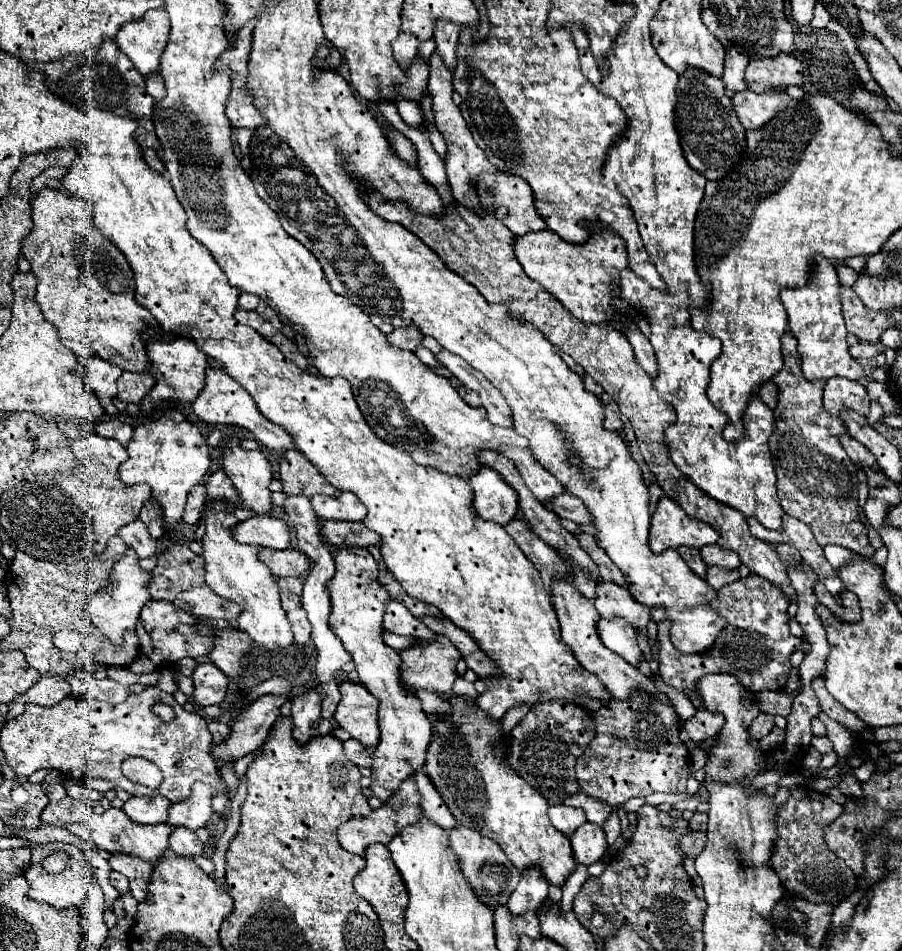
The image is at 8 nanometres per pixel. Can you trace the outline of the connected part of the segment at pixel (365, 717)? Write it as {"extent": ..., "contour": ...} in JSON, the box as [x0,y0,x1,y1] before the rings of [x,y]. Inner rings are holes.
{"extent":[334,682,378,748],"contour":[[[358,682],[340,684],[342,700],[334,712],[334,720],[340,728],[350,732],[362,746],[372,748],[378,744],[378,700]]]}

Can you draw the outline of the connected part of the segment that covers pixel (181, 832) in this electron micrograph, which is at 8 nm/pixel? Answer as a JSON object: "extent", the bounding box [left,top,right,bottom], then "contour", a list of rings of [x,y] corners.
{"extent":[170,826,202,858],"contour":[[[182,826],[182,828],[176,828],[172,832],[170,850],[176,856],[192,858],[192,856],[200,856],[202,854],[202,842],[196,838],[196,834],[192,830],[184,830],[184,826]]]}

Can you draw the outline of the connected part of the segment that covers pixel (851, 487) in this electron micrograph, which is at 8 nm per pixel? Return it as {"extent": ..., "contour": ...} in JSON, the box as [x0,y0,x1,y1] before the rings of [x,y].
{"extent":[768,332,874,556],"contour":[[[790,332],[782,336],[782,354],[784,354],[784,368],[772,378],[772,382],[778,388],[778,408],[774,410],[776,430],[768,440],[772,462],[776,468],[776,478],[778,478],[780,504],[788,516],[808,524],[822,546],[838,544],[858,552],[860,556],[872,556],[874,548],[868,542],[868,532],[860,520],[860,510],[858,510],[858,480],[856,480],[858,468],[848,458],[848,454],[844,452],[838,440],[838,436],[848,434],[848,428],[840,418],[836,420],[830,414],[824,414],[822,408],[824,382],[808,382],[804,374],[800,374],[800,354],[796,350],[796,338]]]}

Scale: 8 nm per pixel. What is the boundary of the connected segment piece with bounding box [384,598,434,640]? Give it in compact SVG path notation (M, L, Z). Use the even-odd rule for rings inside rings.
M390 598L390 608L388 610L390 610L390 620L384 620L384 626L386 626L388 632L416 634L416 638L420 638L420 640L434 638L434 632L430 628L424 628L424 624L420 620L416 620L402 602Z

